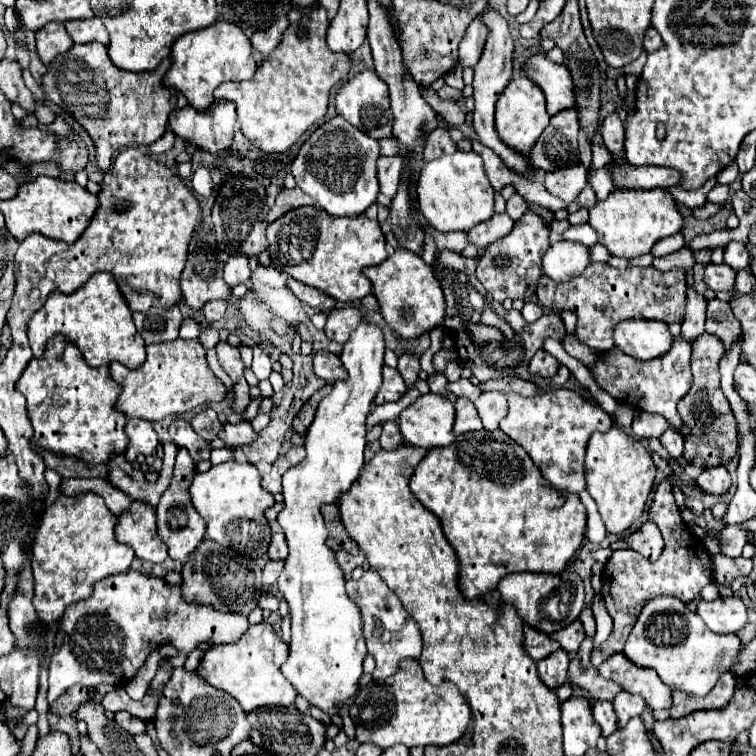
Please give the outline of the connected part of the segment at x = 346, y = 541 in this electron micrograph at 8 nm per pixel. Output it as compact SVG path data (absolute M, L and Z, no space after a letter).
M326 504L322 506L322 516L326 522L326 530L328 530L328 546L334 552L348 552L348 554L356 554L358 546L354 544L354 540L348 536L342 520L340 520L340 512L338 512L338 504Z

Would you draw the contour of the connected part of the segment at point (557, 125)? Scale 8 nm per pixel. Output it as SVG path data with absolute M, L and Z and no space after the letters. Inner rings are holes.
M574 108L554 114L532 148L532 164L544 172L578 164L578 130L578 114Z

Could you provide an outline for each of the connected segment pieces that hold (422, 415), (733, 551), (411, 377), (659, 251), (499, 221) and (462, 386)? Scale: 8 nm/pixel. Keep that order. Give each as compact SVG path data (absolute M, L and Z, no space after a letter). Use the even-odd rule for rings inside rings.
M432 392L418 396L418 400L410 404L406 410L402 410L400 414L400 432L404 440L412 446L420 446L426 450L452 444L454 442L452 426L454 426L454 404L448 398L432 394Z
M726 526L726 528L722 528L718 532L718 542L720 542L722 554L726 554L730 558L738 558L742 554L746 538L748 538L748 532L742 530L740 526Z
M404 354L398 360L398 372L404 378L406 388L414 388L416 380L418 380L418 372L420 372L420 358L416 354Z
M674 234L674 236L668 236L668 238L660 240L660 242L656 242L654 250L650 250L650 252L652 252L654 258L658 258L658 256L672 254L672 252L676 252L680 248L684 248L684 238L682 238L682 234Z
M504 212L504 214L494 214L490 220L484 220L482 224L476 224L474 228L470 228L468 232L468 240L472 244L476 244L478 248L484 248L486 244L504 238L506 234L510 234L512 230L512 218Z
M458 378L456 382L450 382L450 384L448 384L448 392L456 394L458 398L464 396L464 398L468 398L468 400L472 400L472 402L480 396L480 388L474 386L474 384L472 384L470 380L466 380L466 378Z

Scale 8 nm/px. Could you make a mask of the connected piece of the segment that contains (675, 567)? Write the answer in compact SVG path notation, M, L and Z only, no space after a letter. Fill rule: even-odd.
M664 478L660 482L660 486L656 488L654 500L648 510L648 520L652 520L660 528L662 538L664 538L664 550L656 562L646 560L642 554L632 552L630 548L616 550L612 554L612 558L606 562L604 574L602 574L602 582L604 582L602 598L606 602L606 610L614 622L614 630L606 642L602 642L598 648L592 650L594 666L600 666L606 658L624 650L626 638L632 632L632 624L636 622L638 612L642 610L642 604L646 604L646 600L660 596L660 594L672 594L688 604L692 600L698 600L700 590L712 580L710 554L700 544L694 542L698 538L694 538L694 534L682 520L680 510L674 500L674 488L672 488L670 478Z

